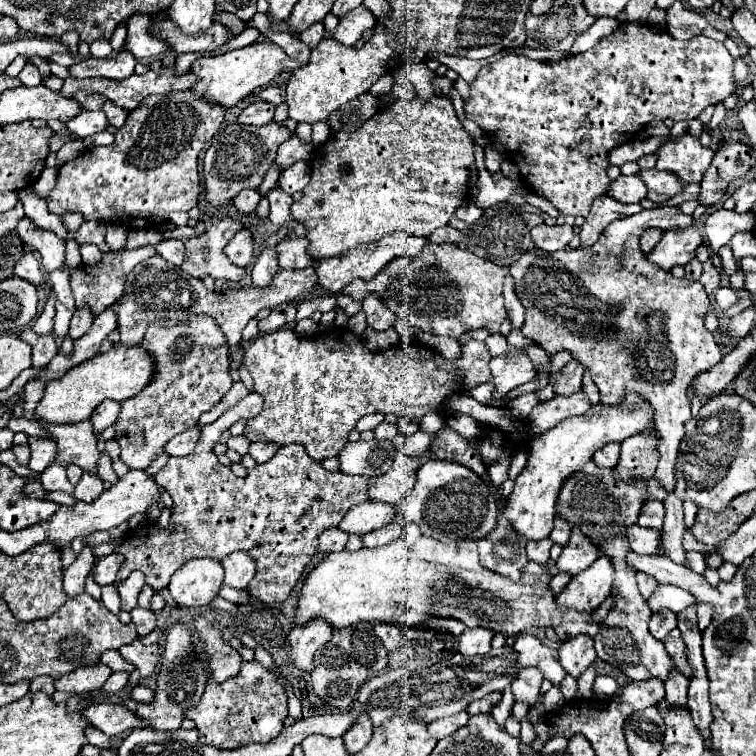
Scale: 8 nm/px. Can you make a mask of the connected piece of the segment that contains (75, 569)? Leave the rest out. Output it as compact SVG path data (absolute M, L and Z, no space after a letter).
M84 547L82 553L78 555L78 559L66 569L64 573L64 591L70 597L78 597L84 593L84 585L86 585L86 577L94 567L94 557L92 557L92 547Z

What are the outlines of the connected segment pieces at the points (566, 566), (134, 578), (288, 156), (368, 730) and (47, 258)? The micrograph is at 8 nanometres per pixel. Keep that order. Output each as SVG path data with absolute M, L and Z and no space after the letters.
M574 527L568 545L556 559L556 565L560 571L570 571L572 575L576 575L578 571L588 569L600 555L602 551L598 549L598 545L594 545L586 535L582 535L578 527Z
M134 571L124 583L120 583L118 593L122 599L122 611L132 611L138 605L138 595L144 587L144 575L140 571Z
M294 133L288 141L284 141L278 149L278 155L276 155L276 163L282 165L282 169L290 167L292 163L296 161L308 161L310 159L310 153L312 153L314 145L312 143L304 143L298 133Z
M360 715L354 725L350 727L350 731L346 731L346 735L342 735L344 743L346 743L346 751L348 753L358 753L362 751L362 747L366 747L366 743L370 741L372 735L372 721L368 715Z
M22 217L18 221L16 231L26 245L30 245L32 249L36 249L42 255L42 265L44 265L46 273L62 267L62 263L64 263L64 243L52 231L40 229L28 217Z

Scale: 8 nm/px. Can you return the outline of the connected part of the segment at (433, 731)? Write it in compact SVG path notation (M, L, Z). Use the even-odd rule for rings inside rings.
M460 711L458 715L452 715L452 717L446 717L446 719L440 719L438 723L430 723L428 725L428 731L430 735L434 737L448 737L452 735L454 731L458 731L460 727L464 727L468 723L468 713L466 711Z

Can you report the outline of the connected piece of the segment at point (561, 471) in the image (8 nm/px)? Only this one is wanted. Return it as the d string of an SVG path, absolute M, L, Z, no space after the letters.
M642 403L642 407L596 405L590 407L584 415L570 417L558 423L558 427L532 437L528 441L528 463L524 471L516 477L516 485L510 495L510 501L506 501L502 509L506 519L526 539L534 539L534 541L546 539L554 527L556 499L564 481L570 479L576 471L582 471L584 463L590 461L600 447L608 443L622 443L630 435L636 435L646 427L654 427L652 415L654 409L650 403Z

